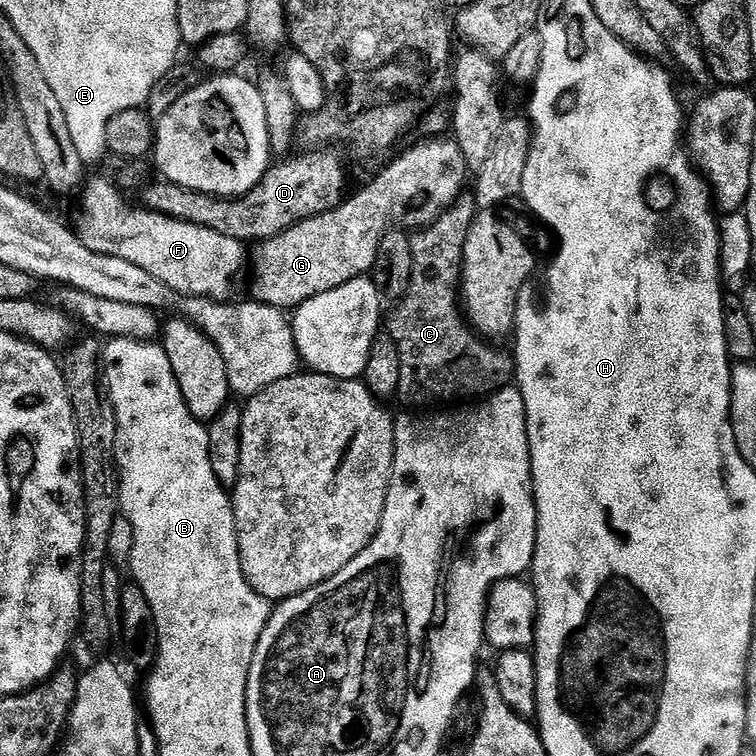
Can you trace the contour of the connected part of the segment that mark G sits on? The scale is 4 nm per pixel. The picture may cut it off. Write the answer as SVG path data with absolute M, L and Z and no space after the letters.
M447 138L447 140L428 140L425 144L416 144L413 146L409 152L404 152L400 157L397 158L393 164L388 164L368 185L365 186L361 192L356 192L347 197L343 202L340 203L334 210L329 212L323 212L317 216L312 216L308 220L299 220L294 226L287 228L282 234L278 234L274 238L269 240L259 241L255 245L256 253L251 253L250 256L250 268L252 264L252 296L251 299L257 304L265 304L271 308L278 308L281 310L294 310L302 302L306 302L310 298L314 298L318 294L326 294L326 290L334 290L338 286L342 286L346 282L350 282L354 278L363 276L365 274L371 273L376 267L376 255L378 254L378 246L380 245L381 238L386 235L389 231L392 216L404 216L408 212L408 207L416 200L416 220L420 226L431 226L436 223L441 212L450 208L453 202L461 195L462 189L460 187L464 184L464 179L469 179L470 173L467 168L466 159L463 158L462 150L456 144L455 140L452 138Z

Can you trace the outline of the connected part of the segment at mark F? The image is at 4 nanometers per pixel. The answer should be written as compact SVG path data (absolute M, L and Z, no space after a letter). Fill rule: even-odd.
M111 179L92 180L83 185L80 196L80 228L78 235L80 241L87 248L98 254L106 254L114 258L126 258L126 262L134 262L134 266L140 266L146 270L146 274L152 274L166 286L170 286L175 292L184 296L202 296L205 300L227 301L232 292L232 283L240 272L240 267L245 267L245 245L234 238L226 238L226 234L218 234L214 230L204 228L201 224L191 224L185 220L176 220L173 216L163 216L161 212L145 210L143 207L131 208L124 204L121 189Z

